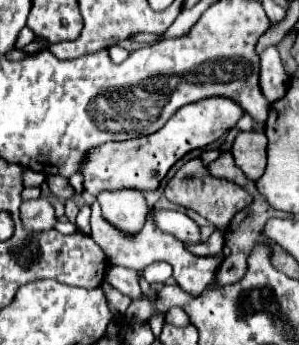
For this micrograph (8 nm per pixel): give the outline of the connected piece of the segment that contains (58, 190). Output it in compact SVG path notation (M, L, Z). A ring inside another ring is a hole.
M47 175L45 182L51 192L62 199L70 199L76 193L68 180L62 176Z

